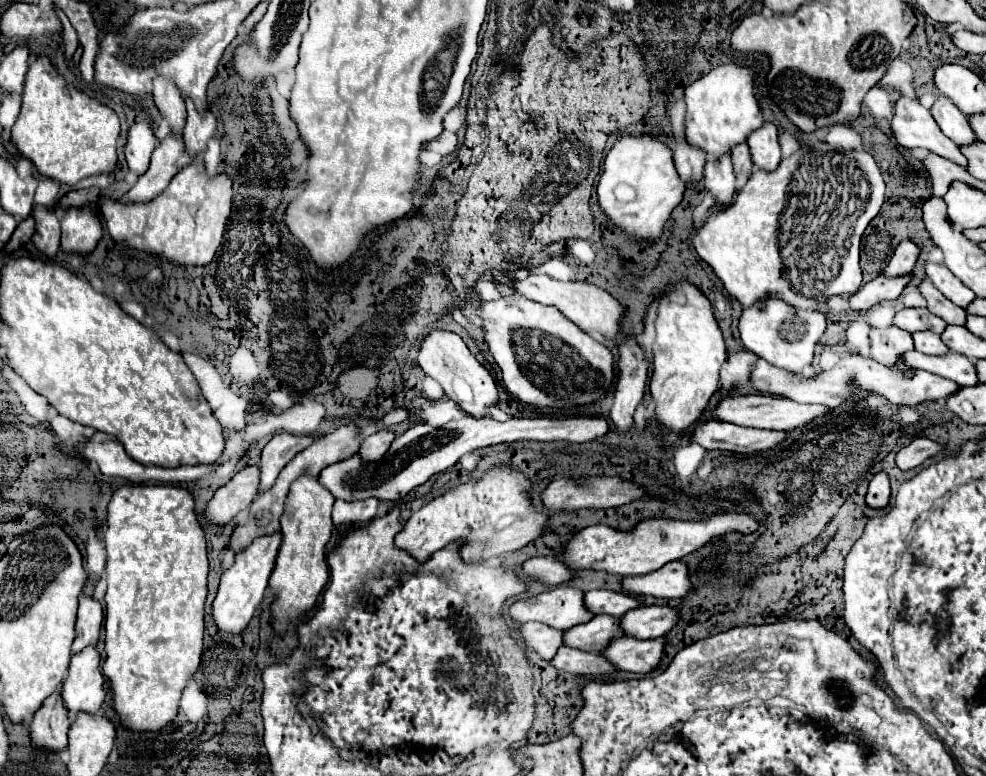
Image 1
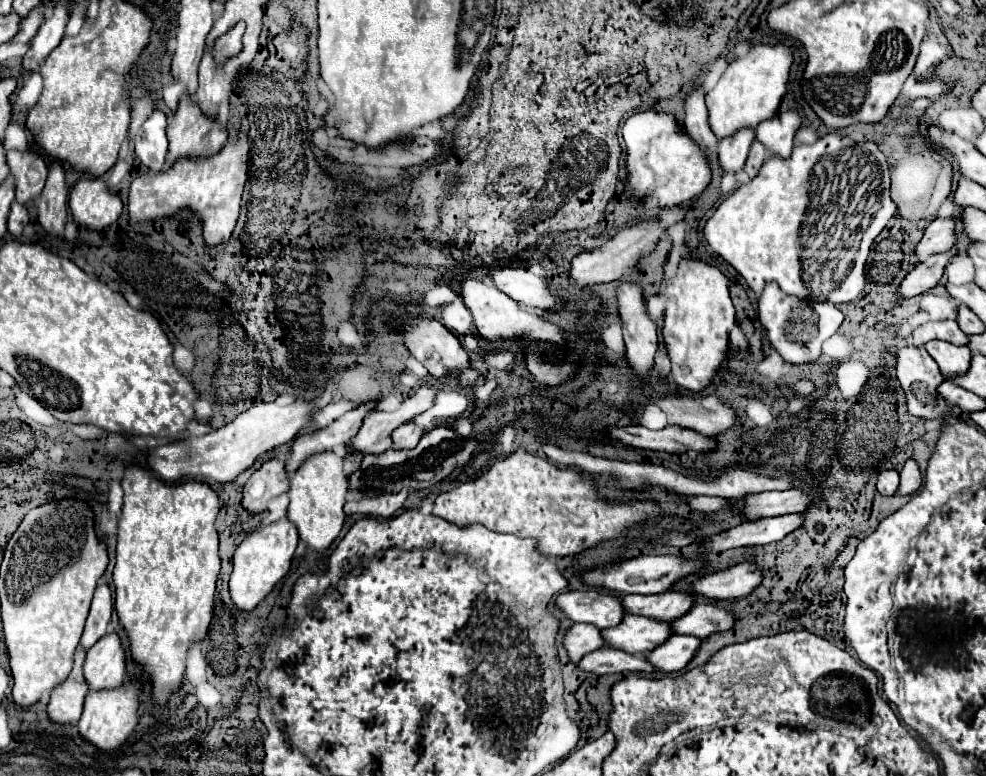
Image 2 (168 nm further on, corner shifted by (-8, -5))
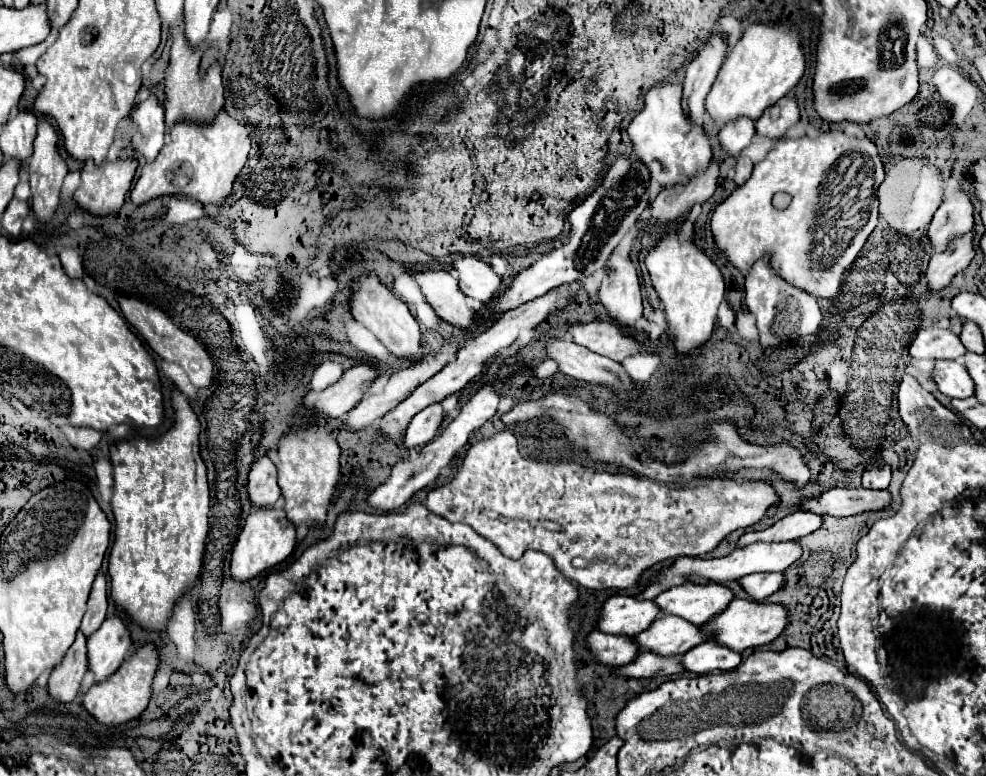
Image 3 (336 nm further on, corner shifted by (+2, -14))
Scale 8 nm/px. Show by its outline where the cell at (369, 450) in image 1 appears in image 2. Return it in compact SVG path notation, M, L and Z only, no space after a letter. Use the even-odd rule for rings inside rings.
M409 422L409 424L399 426L397 430L393 430L391 440L393 440L393 444L397 448L405 448L407 450L407 448L417 446L417 442L419 442L421 436L423 436L423 430L415 422Z

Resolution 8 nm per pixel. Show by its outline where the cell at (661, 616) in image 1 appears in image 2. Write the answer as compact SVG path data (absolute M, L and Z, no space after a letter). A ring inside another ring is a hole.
M701 604L693 606L687 614L681 618L671 620L671 632L673 634L687 634L705 638L711 632L723 632L733 626L733 616L725 606L715 604Z

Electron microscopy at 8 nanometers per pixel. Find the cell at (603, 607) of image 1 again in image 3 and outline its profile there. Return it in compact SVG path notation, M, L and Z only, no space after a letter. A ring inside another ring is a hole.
M683 583L677 587L671 587L663 591L655 603L661 607L663 613L683 617L689 623L703 625L711 615L719 615L727 603L731 603L733 591L725 585L707 583L707 585L695 585L695 583Z

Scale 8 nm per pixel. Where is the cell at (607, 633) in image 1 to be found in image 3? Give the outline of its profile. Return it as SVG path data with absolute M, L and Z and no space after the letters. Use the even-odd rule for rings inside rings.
M661 615L647 631L639 633L635 641L641 649L659 653L659 655L683 655L691 647L709 641L711 633L703 629L703 625L691 625L685 619L673 615Z

